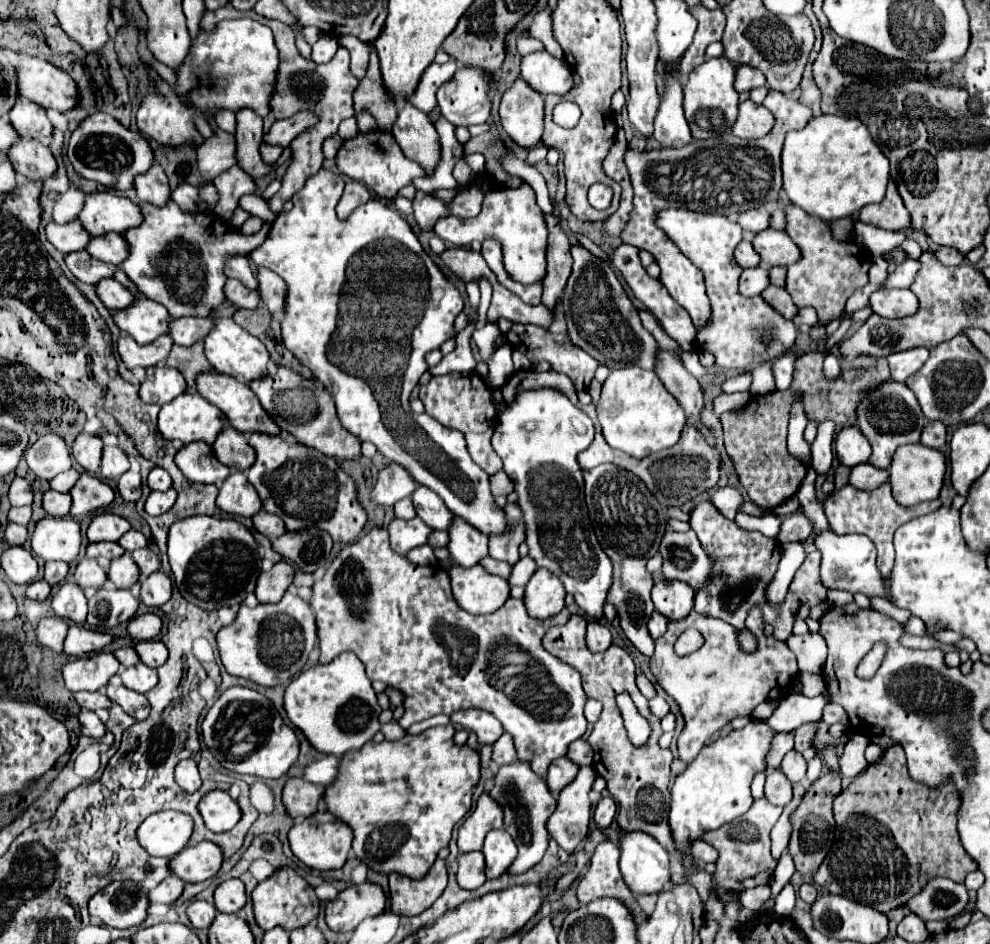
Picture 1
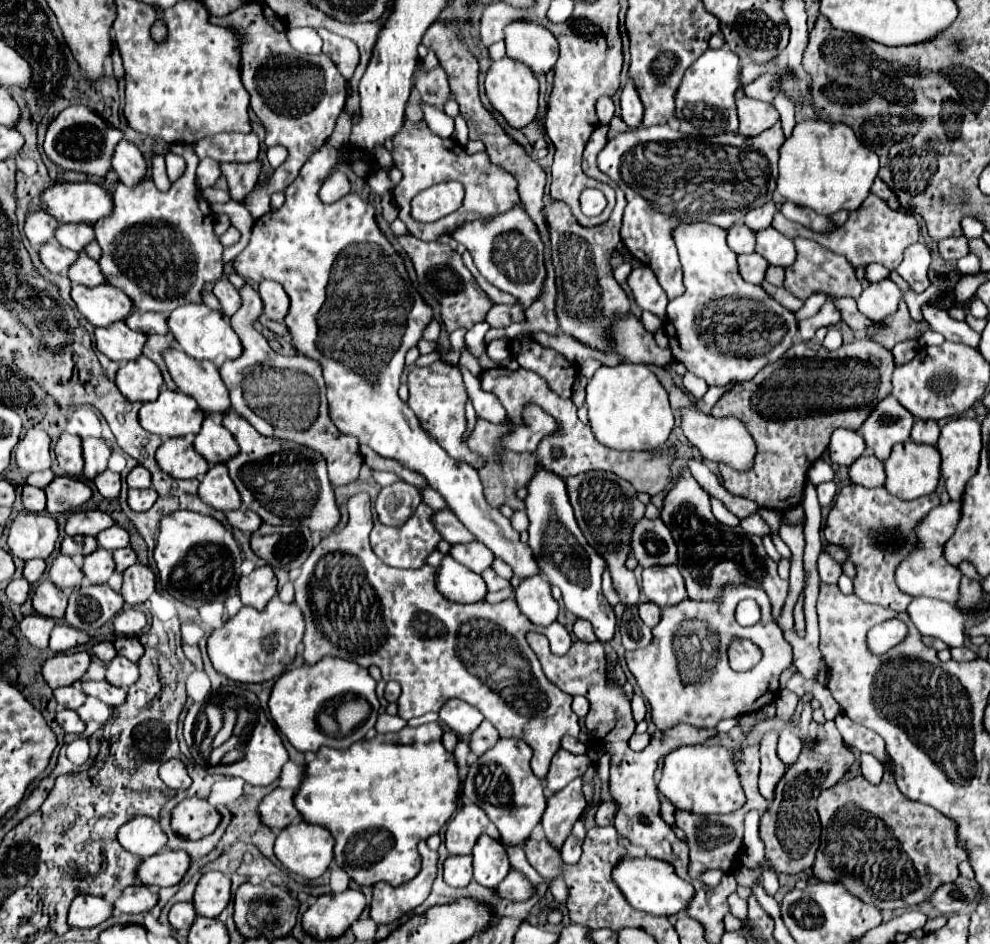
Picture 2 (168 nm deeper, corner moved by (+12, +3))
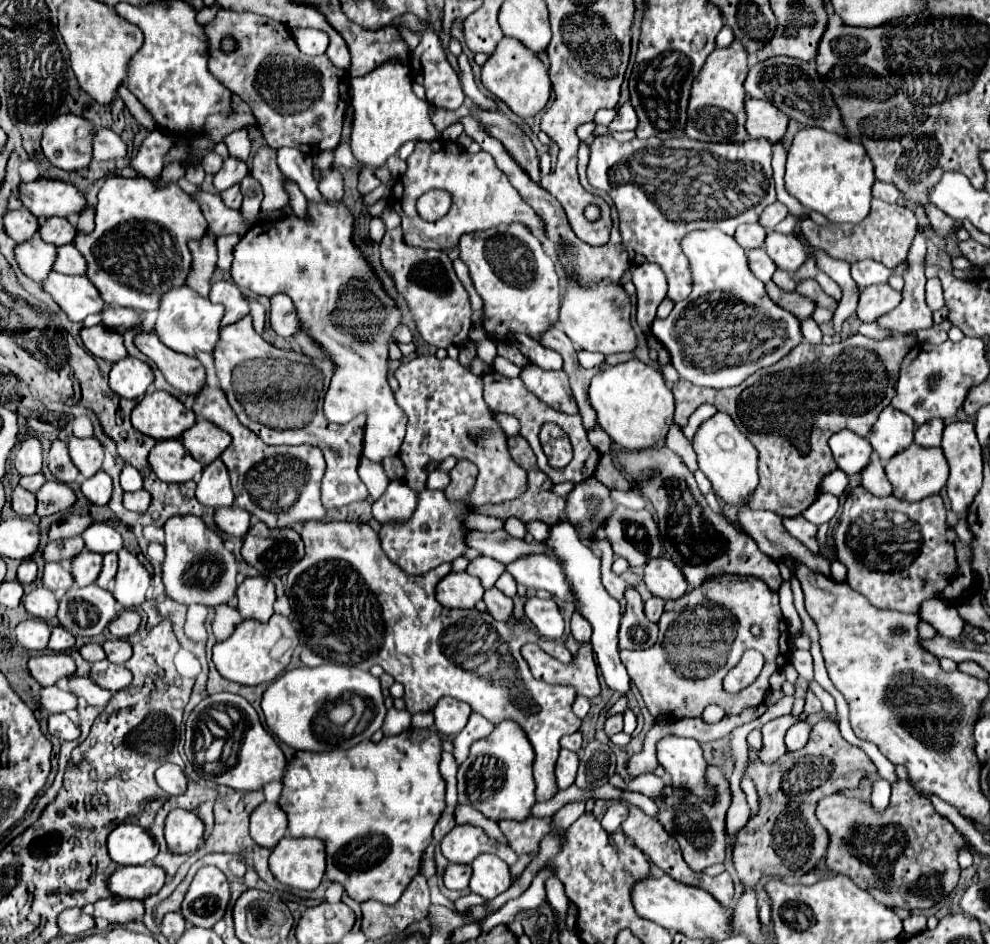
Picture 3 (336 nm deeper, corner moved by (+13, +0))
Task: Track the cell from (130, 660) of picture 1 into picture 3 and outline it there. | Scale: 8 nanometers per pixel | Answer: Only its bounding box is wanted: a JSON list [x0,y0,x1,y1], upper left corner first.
[81,644,105,662]

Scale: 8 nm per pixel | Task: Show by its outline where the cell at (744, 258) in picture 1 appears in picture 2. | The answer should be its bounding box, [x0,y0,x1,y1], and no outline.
[728,223,756,253]

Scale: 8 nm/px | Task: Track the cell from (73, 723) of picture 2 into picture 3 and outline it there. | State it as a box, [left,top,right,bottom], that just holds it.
[49,714,81,742]

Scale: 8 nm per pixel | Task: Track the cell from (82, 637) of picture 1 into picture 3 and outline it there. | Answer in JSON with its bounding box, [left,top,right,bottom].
[49,626,75,652]

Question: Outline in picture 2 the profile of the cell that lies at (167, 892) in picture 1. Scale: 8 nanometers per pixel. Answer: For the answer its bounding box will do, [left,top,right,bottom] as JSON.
[114,885,158,913]

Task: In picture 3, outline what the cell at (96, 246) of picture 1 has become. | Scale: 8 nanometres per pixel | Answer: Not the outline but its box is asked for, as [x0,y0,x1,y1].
[39,218,77,246]

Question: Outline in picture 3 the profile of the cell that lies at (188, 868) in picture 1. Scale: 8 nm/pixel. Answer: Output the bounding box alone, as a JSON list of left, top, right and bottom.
[109,864,167,900]

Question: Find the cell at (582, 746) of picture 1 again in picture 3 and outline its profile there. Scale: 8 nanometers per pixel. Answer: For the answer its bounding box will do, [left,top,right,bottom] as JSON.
[561,732,581,752]

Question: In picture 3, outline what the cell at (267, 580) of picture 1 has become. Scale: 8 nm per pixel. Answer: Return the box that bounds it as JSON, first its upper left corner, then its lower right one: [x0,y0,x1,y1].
[237,576,275,622]

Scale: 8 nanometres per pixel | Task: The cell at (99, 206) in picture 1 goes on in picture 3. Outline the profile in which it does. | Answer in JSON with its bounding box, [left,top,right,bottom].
[21,178,87,220]

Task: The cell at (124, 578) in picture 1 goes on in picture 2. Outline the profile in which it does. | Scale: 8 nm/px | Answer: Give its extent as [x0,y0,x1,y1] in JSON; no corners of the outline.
[82,549,114,583]

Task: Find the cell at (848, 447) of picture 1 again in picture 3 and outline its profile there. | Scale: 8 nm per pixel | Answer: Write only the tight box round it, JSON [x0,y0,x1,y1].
[829,430,871,474]

